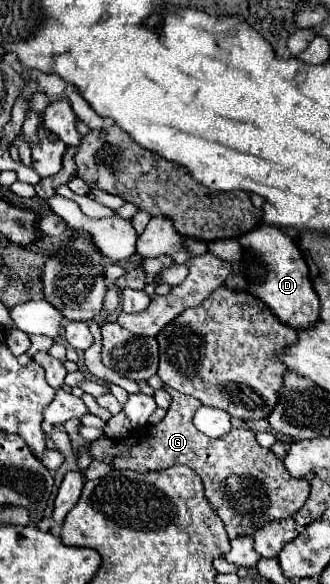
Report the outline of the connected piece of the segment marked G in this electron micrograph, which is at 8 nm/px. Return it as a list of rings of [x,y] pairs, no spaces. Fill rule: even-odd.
[[[164,385],[164,390],[172,396],[172,405],[166,417],[158,425],[136,429],[120,441],[100,437],[88,443],[78,435],[80,419],[66,421],[64,427],[72,439],[74,453],[78,455],[80,445],[90,445],[94,459],[110,463],[114,469],[132,469],[136,473],[160,471],[178,463],[188,465],[202,477],[206,499],[214,505],[216,513],[224,521],[230,539],[238,535],[252,535],[256,529],[270,521],[292,517],[304,505],[310,495],[310,483],[306,479],[290,477],[290,473],[284,469],[282,459],[276,457],[272,449],[258,445],[254,431],[232,429],[226,437],[208,437],[200,433],[192,423],[198,409],[198,399],[182,395],[168,385]],[[230,475],[236,475],[244,481],[226,481]]]

